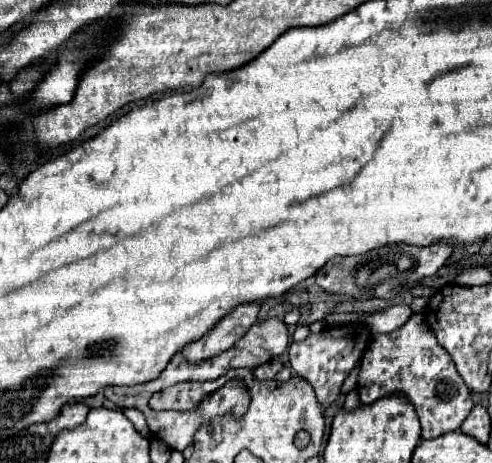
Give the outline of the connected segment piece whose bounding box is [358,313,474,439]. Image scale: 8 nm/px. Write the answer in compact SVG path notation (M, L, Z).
M418 313L392 333L372 335L364 351L358 379L360 401L368 405L390 393L404 393L412 401L422 423L422 439L436 439L460 429L474 407L470 389L458 375L452 357L438 345L434 333L428 331L424 317Z

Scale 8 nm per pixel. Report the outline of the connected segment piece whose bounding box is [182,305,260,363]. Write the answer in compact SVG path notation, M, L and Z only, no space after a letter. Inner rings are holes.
M240 305L234 313L230 313L230 317L224 317L218 325L214 325L206 337L190 343L182 355L188 363L200 363L230 349L256 323L258 309L260 305Z

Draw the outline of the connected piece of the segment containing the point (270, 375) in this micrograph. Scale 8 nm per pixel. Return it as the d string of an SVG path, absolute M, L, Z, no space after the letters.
M274 359L266 365L260 365L260 367L256 367L256 379L260 381L274 379L282 367L284 367L284 363L278 359Z

